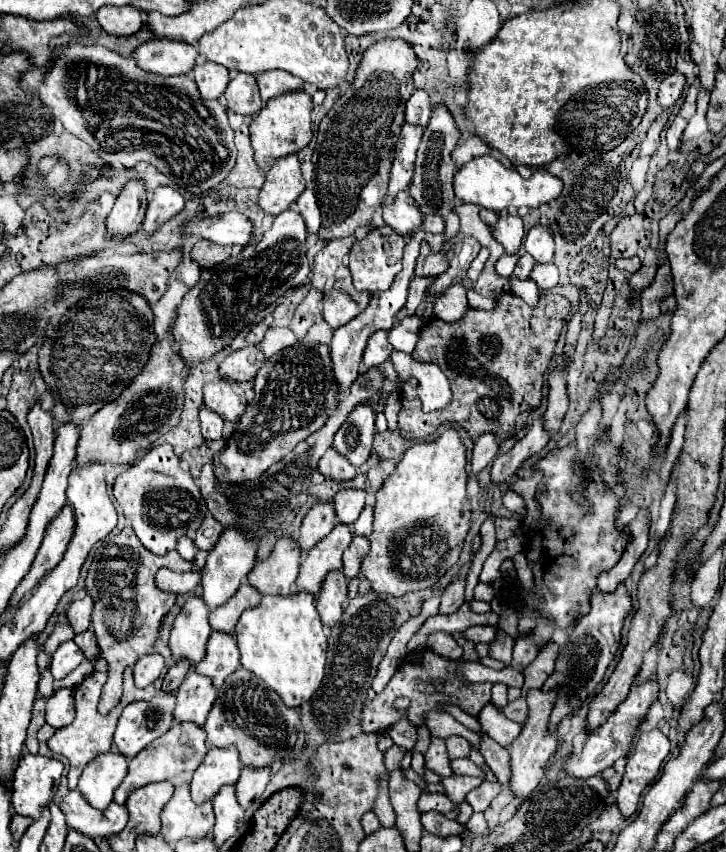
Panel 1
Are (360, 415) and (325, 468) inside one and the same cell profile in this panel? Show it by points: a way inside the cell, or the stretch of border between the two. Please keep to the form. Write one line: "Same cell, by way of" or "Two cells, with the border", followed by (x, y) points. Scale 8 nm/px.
Two cells, with the border (332, 447), (339, 454), (345, 456), (353, 466), (358, 467)

